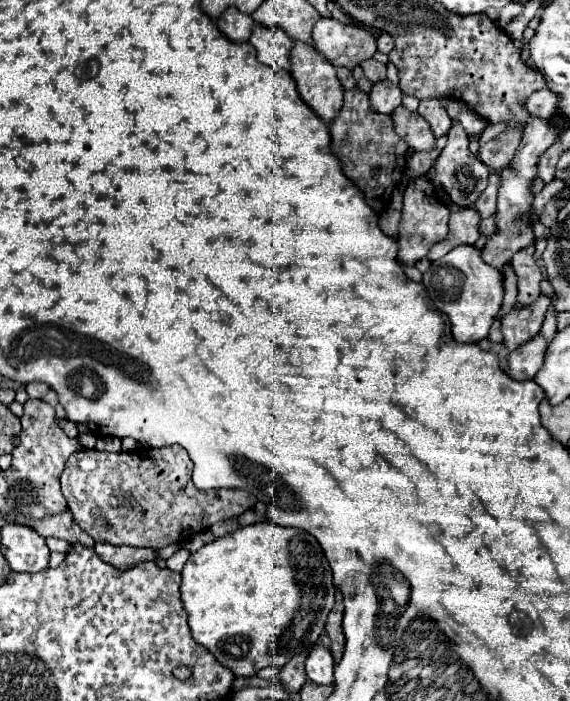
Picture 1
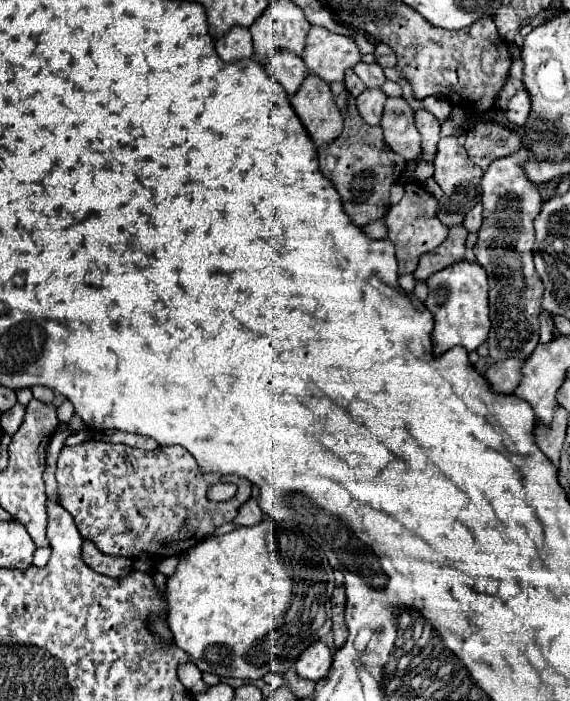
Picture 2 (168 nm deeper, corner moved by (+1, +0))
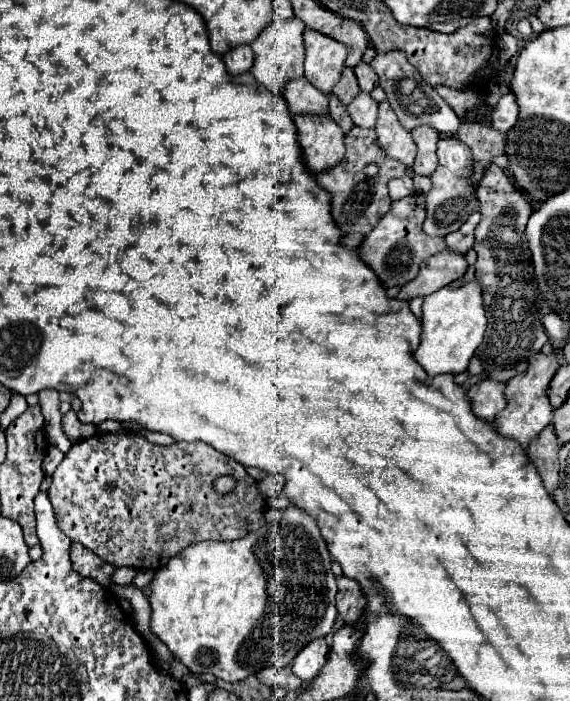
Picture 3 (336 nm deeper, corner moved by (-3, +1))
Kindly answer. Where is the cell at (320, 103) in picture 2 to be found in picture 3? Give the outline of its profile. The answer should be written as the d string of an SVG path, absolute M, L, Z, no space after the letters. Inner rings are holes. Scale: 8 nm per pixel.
M295 114L293 120L305 162L313 174L341 162L345 134L329 114Z

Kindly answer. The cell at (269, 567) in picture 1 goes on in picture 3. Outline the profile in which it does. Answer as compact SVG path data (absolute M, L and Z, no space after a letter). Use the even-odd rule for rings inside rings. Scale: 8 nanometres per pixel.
M289 508L291 512L287 514L287 518L279 520L279 522L267 522L265 526L261 526L255 532L249 532L247 536L239 538L239 540L231 540L231 542L201 542L195 546L189 546L189 550L183 550L181 554L177 554L177 558L173 558L167 566L163 566L155 580L149 584L149 602L153 608L151 614L151 630L161 638L161 642L165 642L169 646L169 650L191 670L191 672L199 672L199 674L207 674L211 672L213 676L225 680L225 682L237 682L237 680L245 680L249 674L257 674L259 670L267 668L267 666L289 666L293 662L293 658L311 642L317 638L323 638L327 634L331 634L335 618L337 618L337 610L335 610L335 594L337 594L337 584L335 584L335 576L331 572L331 560L329 560L329 552L327 552L327 544L321 538L321 532L317 528L317 524L313 522L313 518L301 514L297 508ZM261 568L265 570L267 578L269 578L269 590L261 590Z

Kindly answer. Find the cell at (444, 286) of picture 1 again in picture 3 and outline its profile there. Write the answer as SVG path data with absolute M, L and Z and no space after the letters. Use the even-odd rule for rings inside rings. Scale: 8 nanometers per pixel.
M455 280L441 290L429 294L423 302L423 334L415 352L415 360L425 368L429 376L437 374L461 374L467 370L471 356L483 342L487 318L483 310L483 292L479 280Z

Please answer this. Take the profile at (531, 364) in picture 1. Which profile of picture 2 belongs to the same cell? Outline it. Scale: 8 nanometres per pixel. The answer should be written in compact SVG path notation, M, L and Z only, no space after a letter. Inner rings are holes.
M507 359L507 361L501 361L501 363L493 363L487 371L485 371L485 379L487 383L491 385L491 389L495 393L501 393L501 395L509 395L513 393L513 389L517 387L519 379L521 379L521 365L525 361L521 359Z

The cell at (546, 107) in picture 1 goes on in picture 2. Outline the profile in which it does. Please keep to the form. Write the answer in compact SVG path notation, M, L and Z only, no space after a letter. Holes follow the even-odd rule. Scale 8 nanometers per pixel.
M517 91L511 99L509 99L509 105L507 105L507 119L521 127L529 117L529 95L527 91Z

